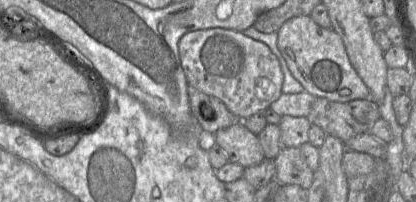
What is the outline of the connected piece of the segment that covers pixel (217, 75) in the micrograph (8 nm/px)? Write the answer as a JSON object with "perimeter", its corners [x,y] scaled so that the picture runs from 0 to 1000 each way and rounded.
{"perimeter":[[[538,139],[459,153],[433,188],[428,238],[454,426],[531,495],[572,594],[637,550],[678,465],[680,356],[666,282],[639,218],[577,153]]]}

